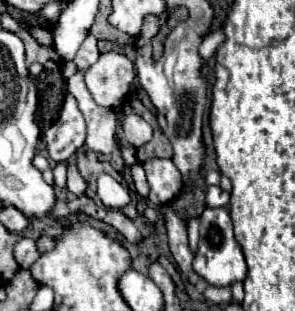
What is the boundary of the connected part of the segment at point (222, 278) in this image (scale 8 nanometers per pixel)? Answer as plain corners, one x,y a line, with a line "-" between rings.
205,207
203,215
201,215
201,241
199,241
199,249
193,261
193,269
211,285
215,287
227,287
235,281
243,281
247,277
247,263
245,263
245,255
241,245
235,239
233,233
233,221
231,215
225,207
213,209
213,207

